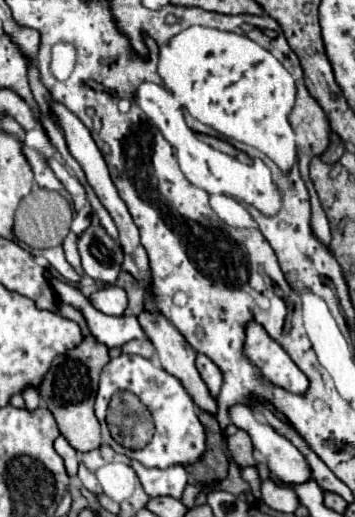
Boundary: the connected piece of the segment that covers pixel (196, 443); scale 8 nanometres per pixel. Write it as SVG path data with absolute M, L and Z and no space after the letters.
M121 354L119 358L113 358L101 372L98 390L95 397L95 416L101 425L107 425L106 416L109 407L109 398L117 390L131 390L135 392L143 404L149 408L153 422L155 422L155 434L147 448L141 448L139 452L131 452L114 440L110 445L114 451L124 454L131 460L139 460L147 468L171 468L171 464L183 464L191 466L199 456L203 456L205 448L205 428L199 422L199 408L191 400L189 392L171 376L165 372L157 362L147 360L143 356L131 356L131 354Z

